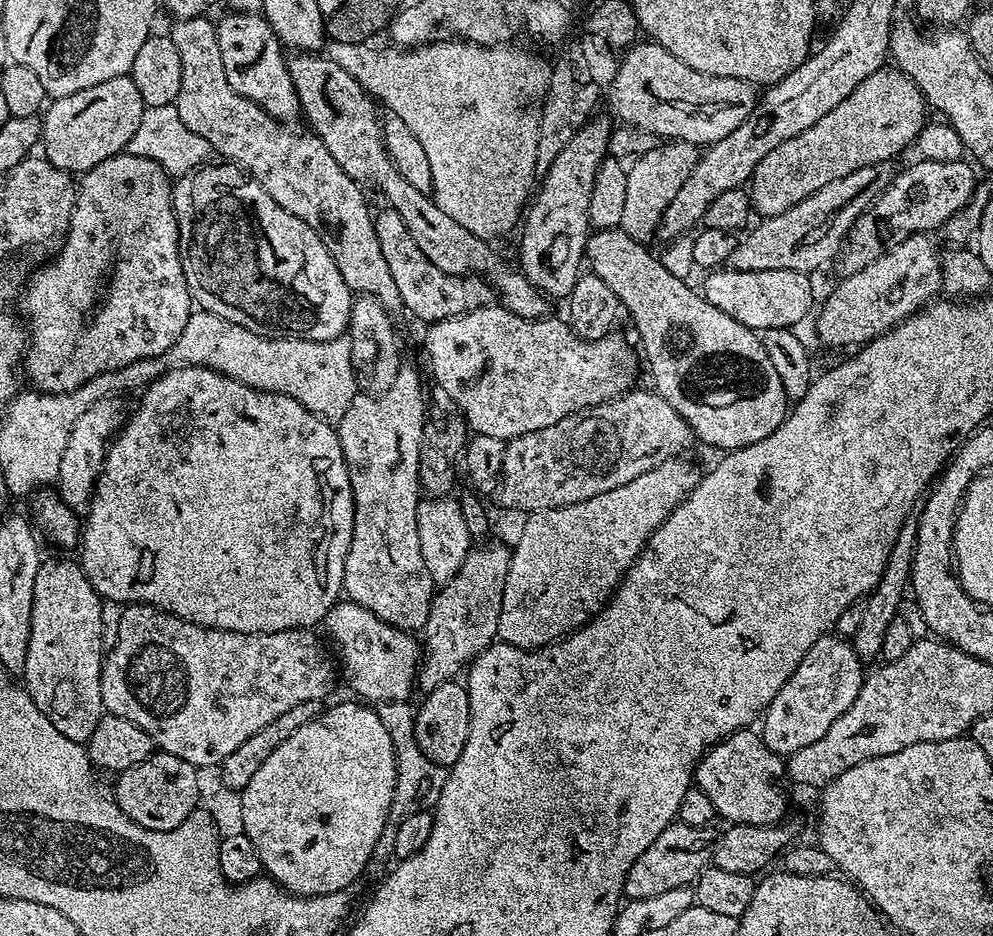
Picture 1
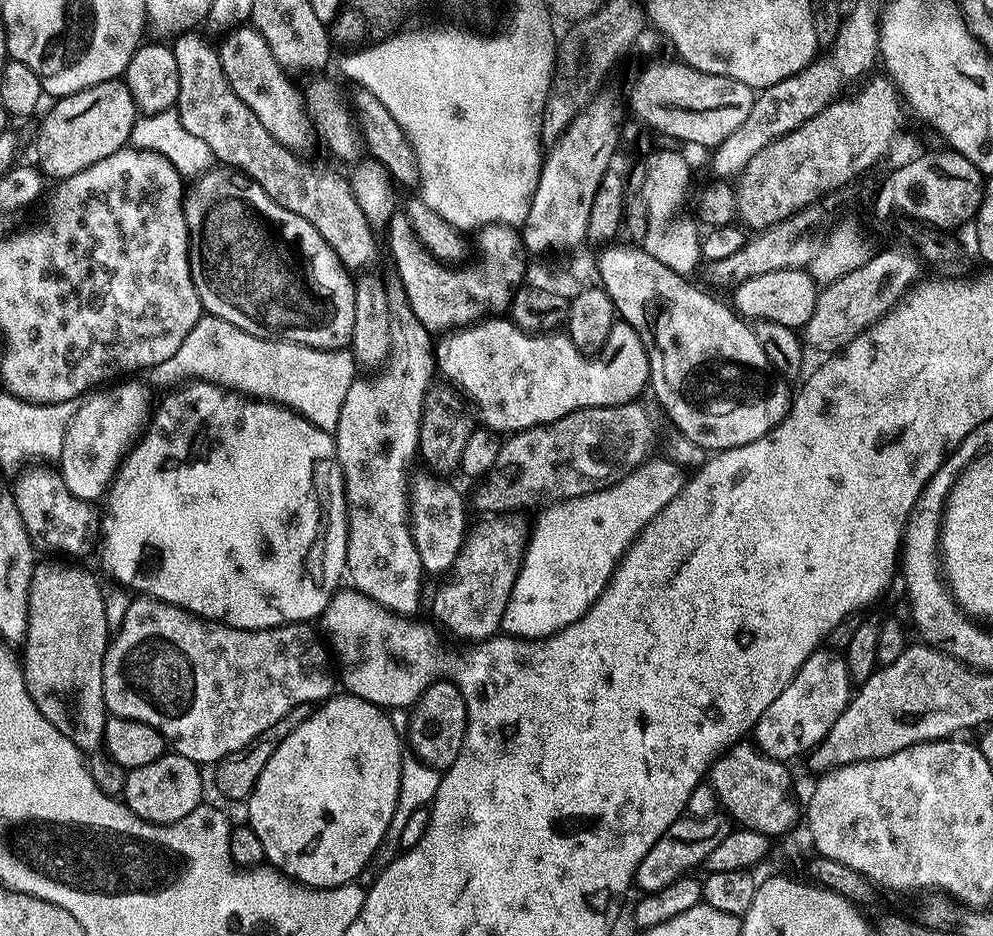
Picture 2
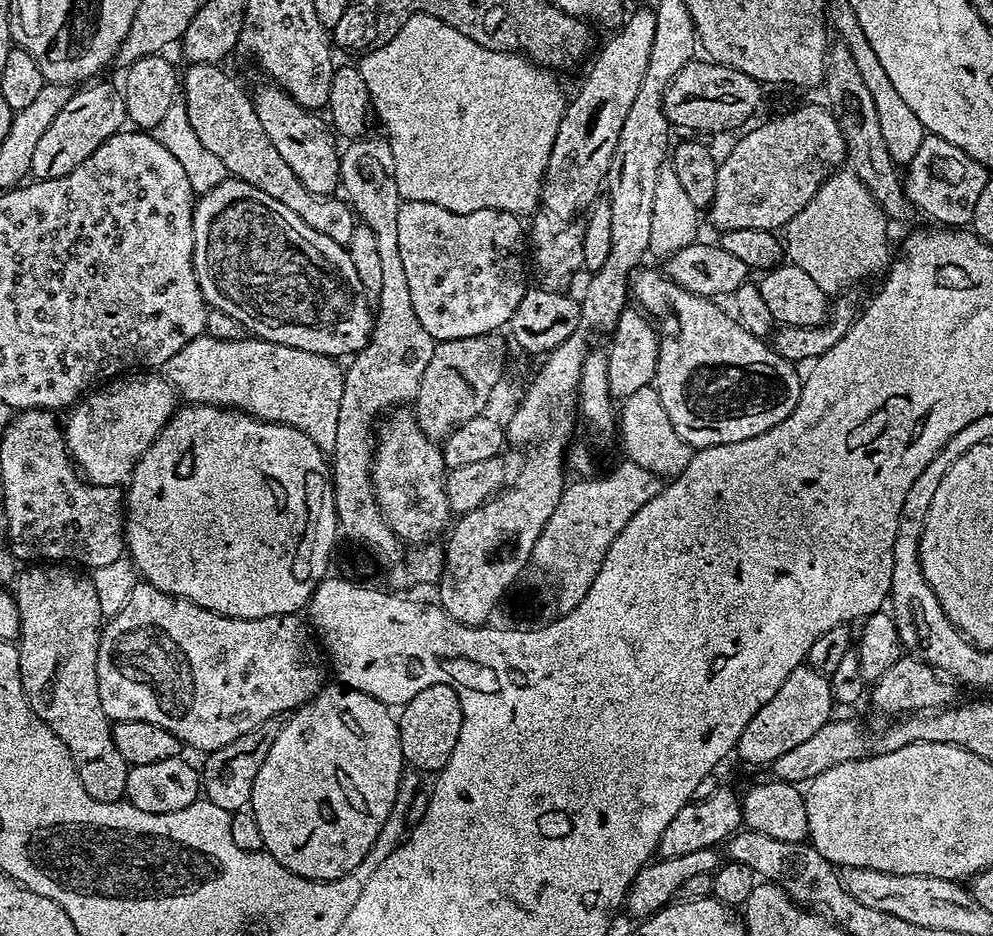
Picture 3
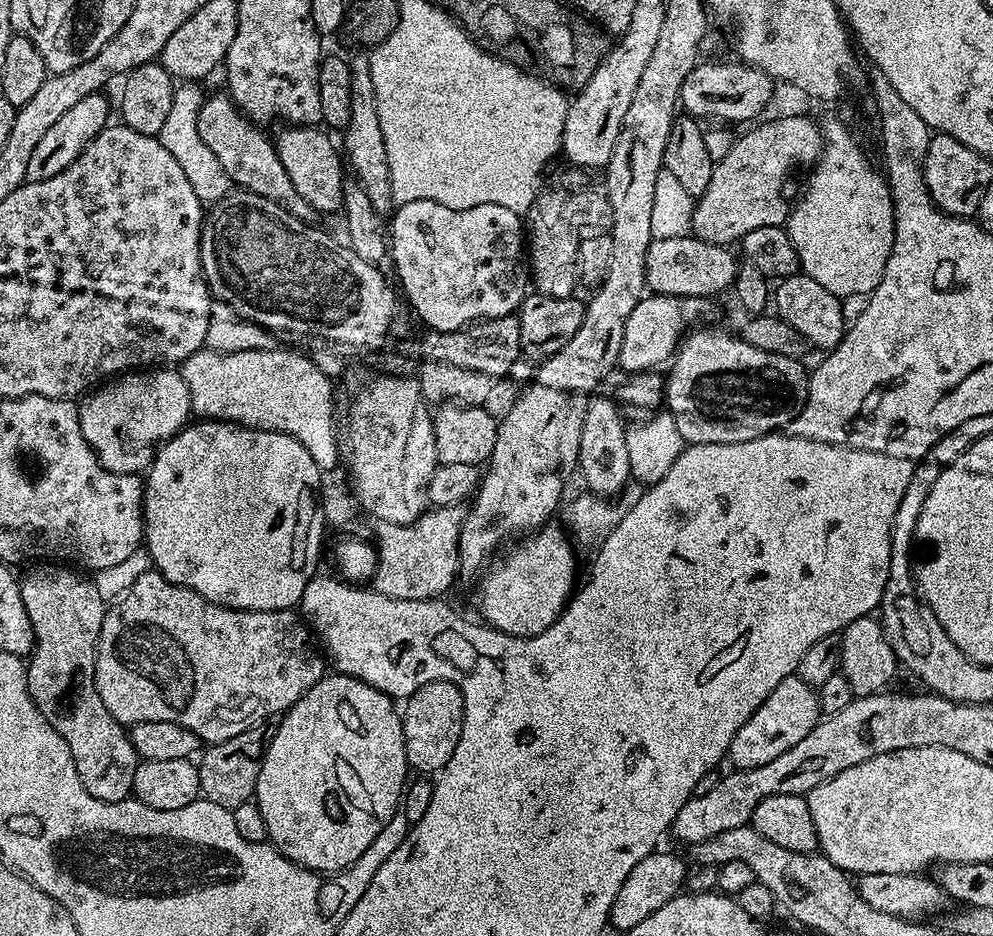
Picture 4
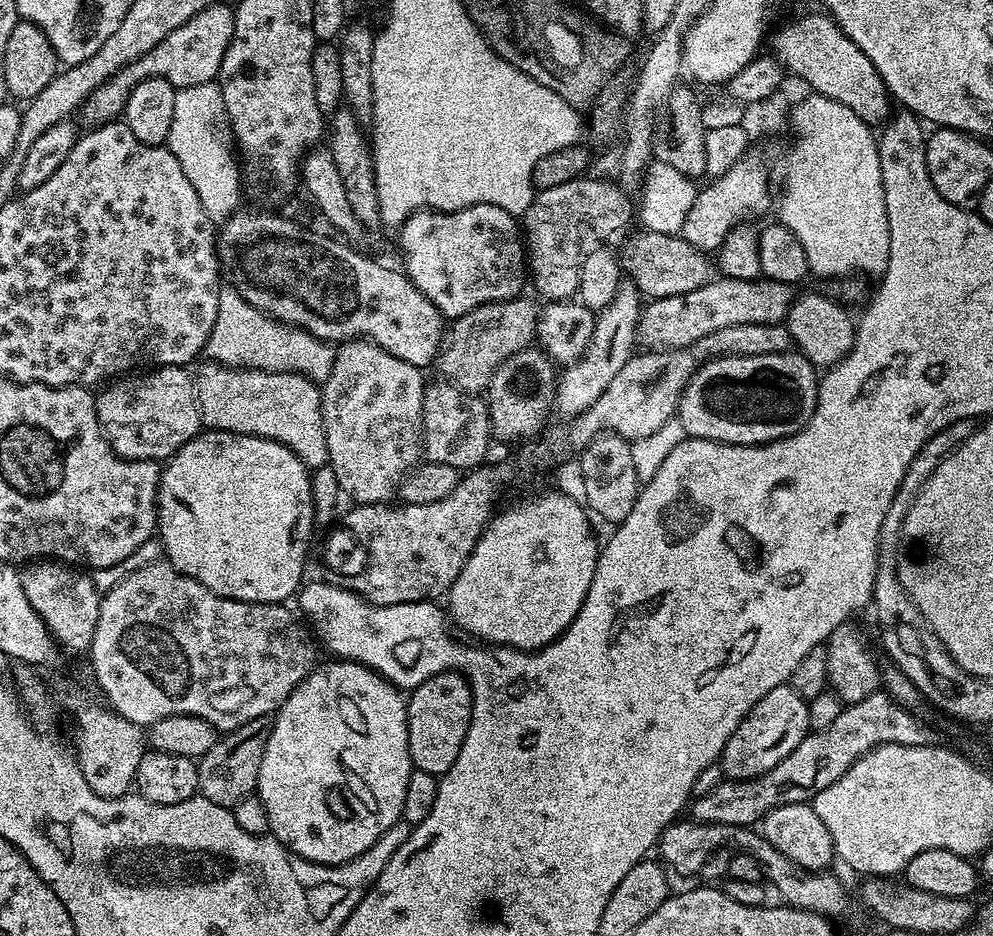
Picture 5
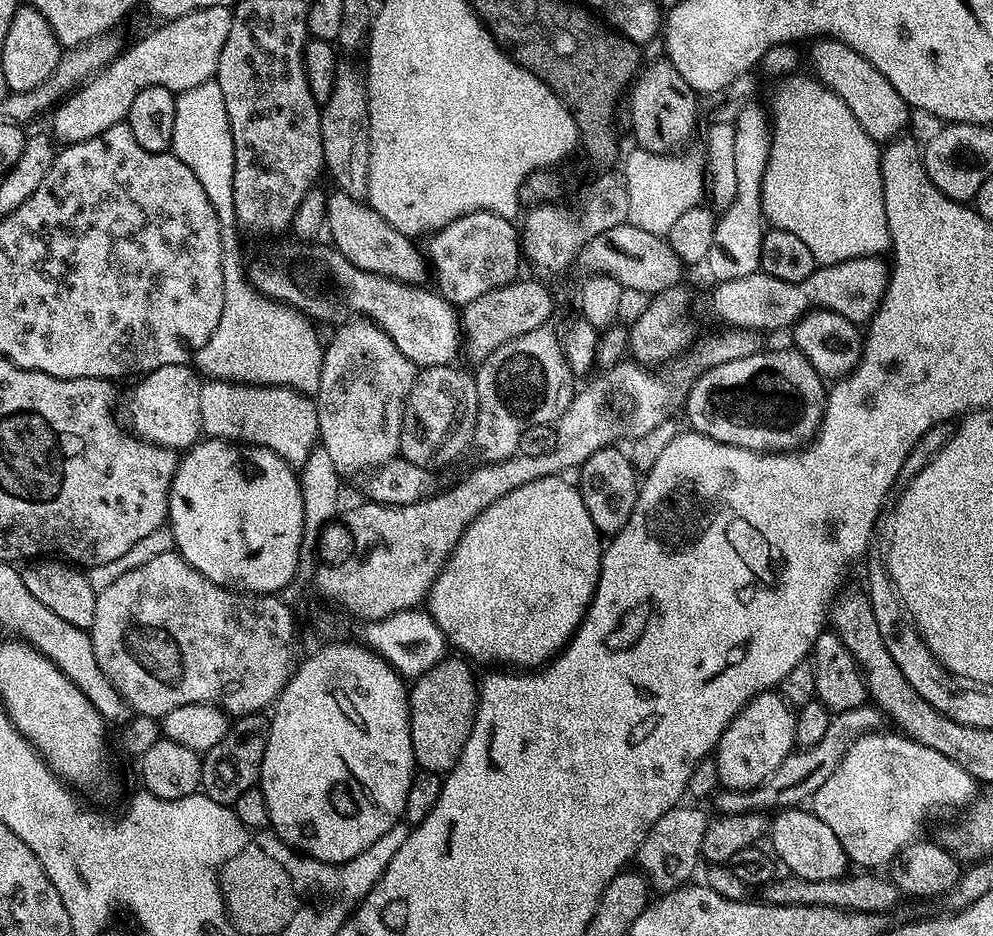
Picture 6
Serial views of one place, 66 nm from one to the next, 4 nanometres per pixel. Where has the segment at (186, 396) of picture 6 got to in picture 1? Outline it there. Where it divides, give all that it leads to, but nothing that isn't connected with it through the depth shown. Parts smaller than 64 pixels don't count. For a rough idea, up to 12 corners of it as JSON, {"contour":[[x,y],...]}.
{"contour":[[121,397],[88,407],[71,427],[56,479],[73,508],[91,499],[110,439]]}

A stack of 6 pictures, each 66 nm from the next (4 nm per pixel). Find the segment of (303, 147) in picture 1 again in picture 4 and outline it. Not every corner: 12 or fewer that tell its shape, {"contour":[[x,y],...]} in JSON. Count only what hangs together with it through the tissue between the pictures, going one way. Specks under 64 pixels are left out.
{"contour":[[227,94],[198,110],[198,134],[237,189],[300,220],[294,190],[275,143]]}

